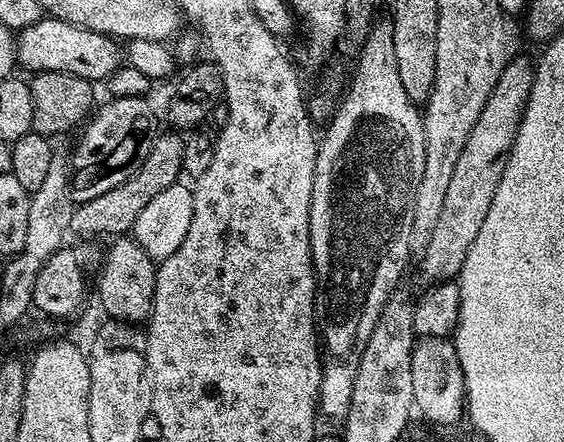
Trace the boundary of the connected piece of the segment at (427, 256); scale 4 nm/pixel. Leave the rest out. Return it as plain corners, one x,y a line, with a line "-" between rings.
512,57
500,72
496,86
484,104
480,118
473,124
468,139
465,140
464,150
457,158
441,214
434,225
428,246
422,250
425,277
451,280
463,267
473,240
477,240
477,232
481,232
481,224
489,212
489,204
493,204
497,184
507,169
507,160
515,145
519,123
531,96
532,81
532,63
527,63
523,58

